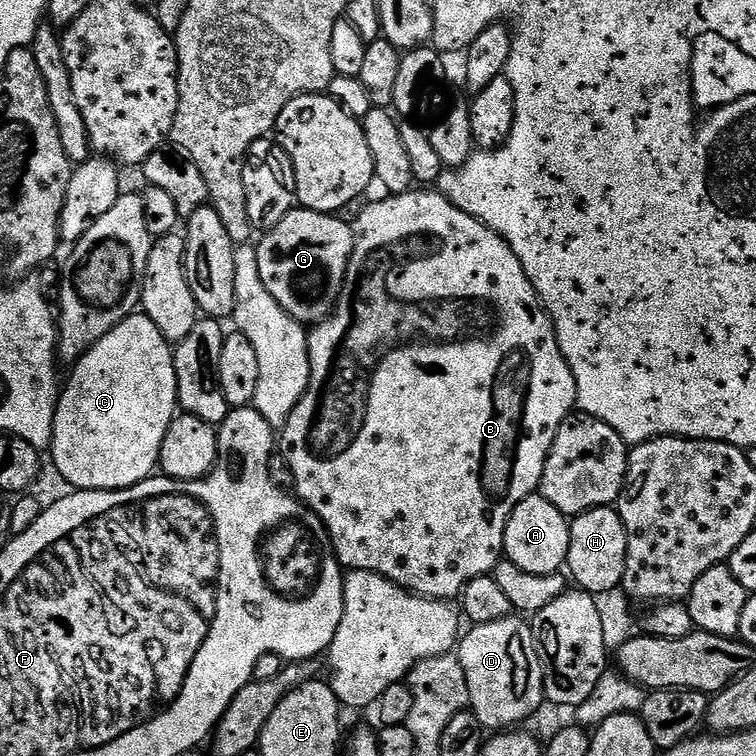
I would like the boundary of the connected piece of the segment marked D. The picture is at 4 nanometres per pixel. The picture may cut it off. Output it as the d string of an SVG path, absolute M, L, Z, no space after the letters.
M513 614L498 622L471 625L458 641L458 657L469 687L470 711L485 730L515 729L545 703L544 667L527 619Z

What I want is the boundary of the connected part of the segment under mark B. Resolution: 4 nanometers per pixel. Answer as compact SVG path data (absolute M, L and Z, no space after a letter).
M413 190L403 192L397 196L391 194L383 197L385 200L376 200L360 216L360 228L358 224L358 235L356 244L352 248L352 257L348 263L348 276L344 280L344 288L340 292L340 298L336 301L336 310L326 319L321 320L307 333L309 350L309 384L308 389L301 396L301 400L294 406L289 420L285 422L282 431L278 436L278 452L284 455L284 460L288 463L288 468L292 471L292 480L296 483L294 492L299 499L303 500L304 505L314 514L318 514L320 521L328 528L328 536L332 540L332 545L336 551L336 556L345 569L355 570L357 572L373 572L379 576L385 576L387 580L393 580L400 584L409 592L414 592L418 596L428 596L432 600L452 600L459 597L474 578L487 576L495 573L496 564L504 556L504 531L506 522L510 514L515 510L516 504L522 502L525 498L533 495L540 487L542 470L546 466L548 452L552 449L554 438L562 426L562 422L568 416L573 415L576 403L576 383L574 374L558 346L556 331L552 325L552 319L548 317L548 311L545 310L536 295L536 288L526 278L522 270L522 262L510 250L510 246L498 235L492 228L486 227L482 222L478 222L470 214L458 210L445 196L440 195L436 190Z

